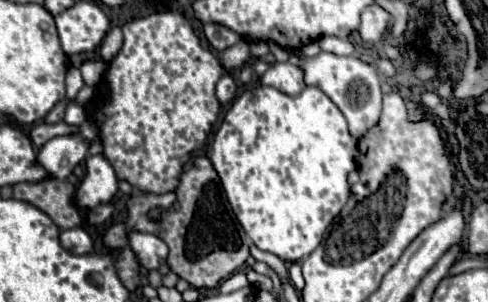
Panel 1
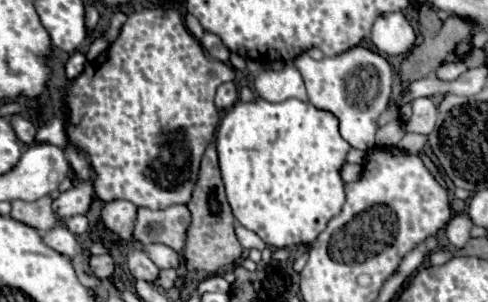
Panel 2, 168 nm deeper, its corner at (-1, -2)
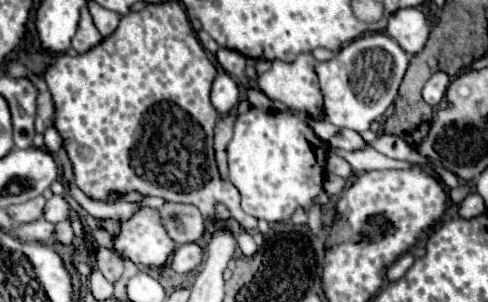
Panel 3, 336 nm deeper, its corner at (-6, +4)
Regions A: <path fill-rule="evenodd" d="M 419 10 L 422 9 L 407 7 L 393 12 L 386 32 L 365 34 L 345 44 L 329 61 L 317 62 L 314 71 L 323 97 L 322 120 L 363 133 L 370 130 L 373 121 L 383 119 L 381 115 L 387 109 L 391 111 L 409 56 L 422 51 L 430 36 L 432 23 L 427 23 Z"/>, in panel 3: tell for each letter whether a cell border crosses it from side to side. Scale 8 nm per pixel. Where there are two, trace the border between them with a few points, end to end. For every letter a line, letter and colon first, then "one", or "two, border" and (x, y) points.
A: two, border (385, 33), (397, 44), (409, 55)

